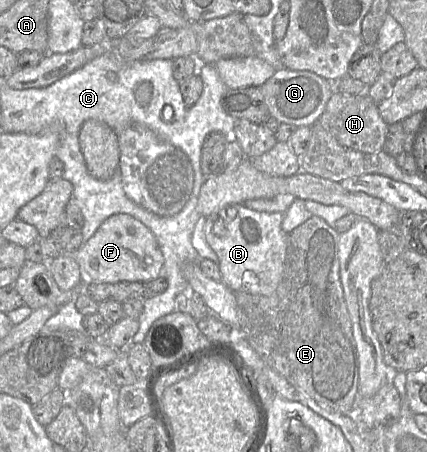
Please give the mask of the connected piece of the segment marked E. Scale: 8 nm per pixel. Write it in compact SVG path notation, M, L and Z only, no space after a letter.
M312 215L288 234L284 271L276 290L267 296L235 291L235 296L239 333L263 361L319 405L350 414L359 370L340 278L339 236L324 219Z

